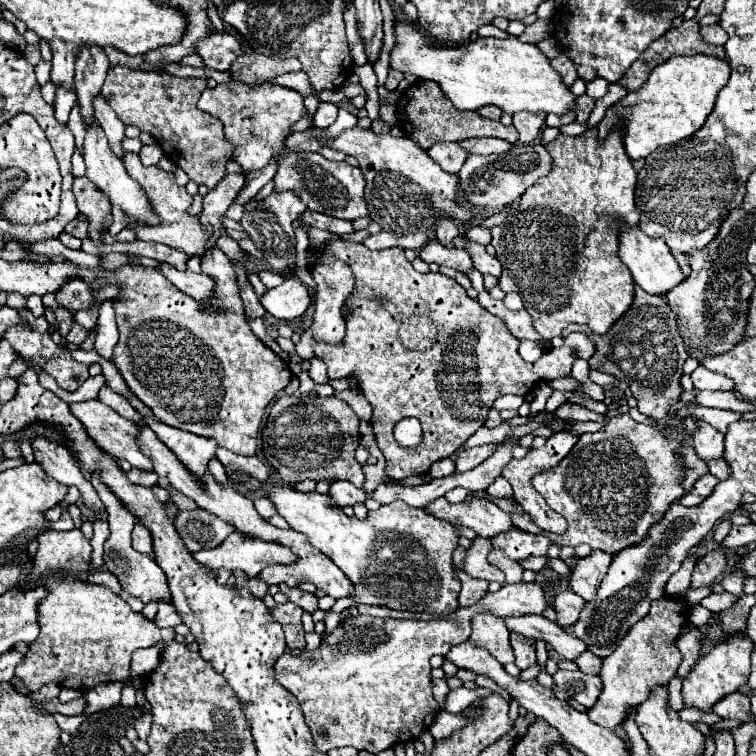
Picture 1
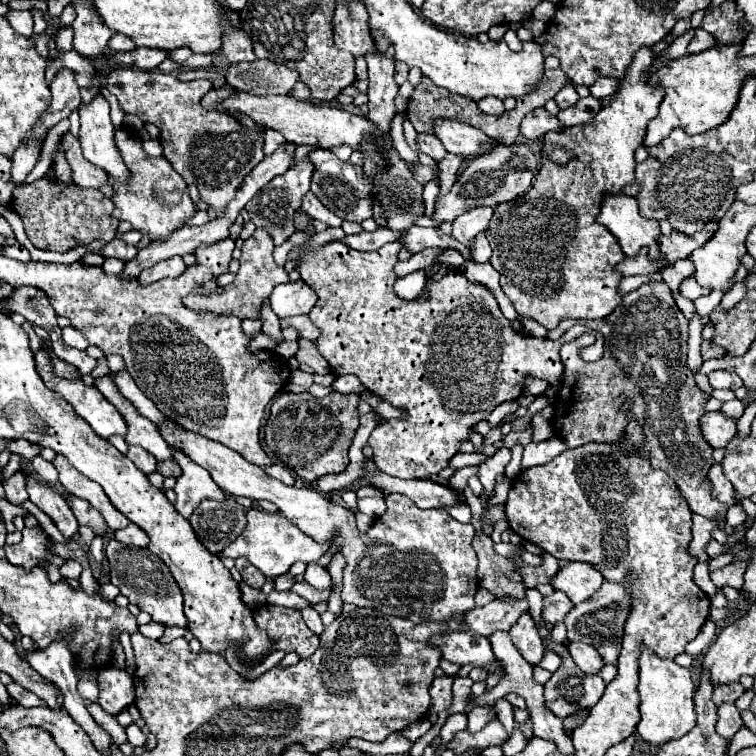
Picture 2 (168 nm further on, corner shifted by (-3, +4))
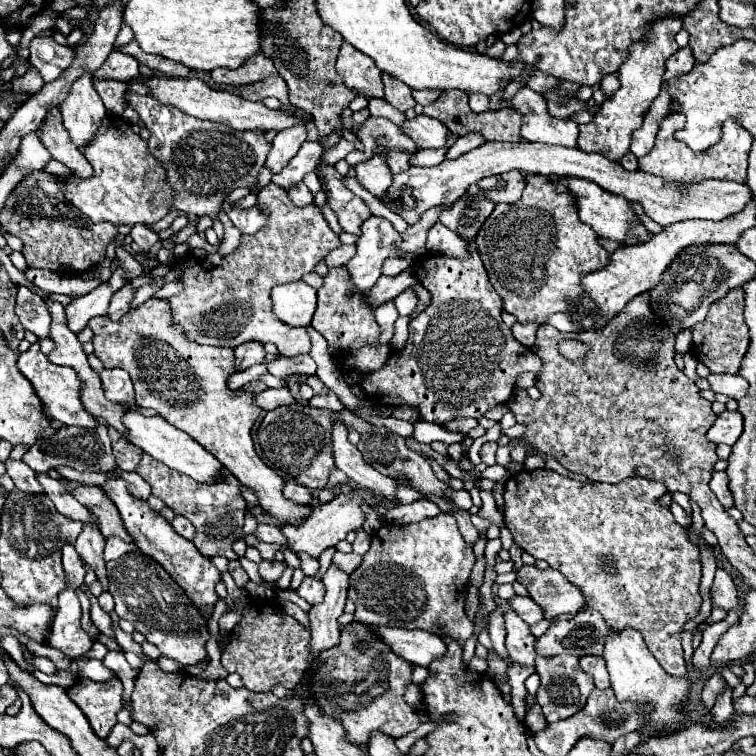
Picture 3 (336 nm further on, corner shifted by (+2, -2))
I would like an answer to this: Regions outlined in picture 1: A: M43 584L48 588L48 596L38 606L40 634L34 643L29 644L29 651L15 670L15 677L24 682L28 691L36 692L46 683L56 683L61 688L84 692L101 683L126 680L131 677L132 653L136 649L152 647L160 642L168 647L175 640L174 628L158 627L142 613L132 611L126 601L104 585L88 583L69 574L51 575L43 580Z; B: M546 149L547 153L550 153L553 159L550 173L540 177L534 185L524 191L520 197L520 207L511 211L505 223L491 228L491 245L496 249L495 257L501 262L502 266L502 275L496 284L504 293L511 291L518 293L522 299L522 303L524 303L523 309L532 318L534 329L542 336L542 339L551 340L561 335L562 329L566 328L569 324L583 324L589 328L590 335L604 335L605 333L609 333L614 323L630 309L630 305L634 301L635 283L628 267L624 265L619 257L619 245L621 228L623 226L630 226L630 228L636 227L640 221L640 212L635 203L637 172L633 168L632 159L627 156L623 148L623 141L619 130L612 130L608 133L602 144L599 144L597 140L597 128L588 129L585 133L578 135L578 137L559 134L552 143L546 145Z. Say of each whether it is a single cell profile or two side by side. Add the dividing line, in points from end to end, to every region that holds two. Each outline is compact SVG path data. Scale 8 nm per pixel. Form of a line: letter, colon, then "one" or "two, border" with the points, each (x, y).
A: one
B: one

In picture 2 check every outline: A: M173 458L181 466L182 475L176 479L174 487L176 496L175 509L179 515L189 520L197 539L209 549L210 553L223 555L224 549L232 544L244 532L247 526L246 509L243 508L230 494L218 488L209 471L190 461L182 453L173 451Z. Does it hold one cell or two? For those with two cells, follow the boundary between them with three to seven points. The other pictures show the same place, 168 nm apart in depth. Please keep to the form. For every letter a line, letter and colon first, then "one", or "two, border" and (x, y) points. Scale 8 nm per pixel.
A: two, border (226, 494), (221, 499), (204, 498), (192, 511), (189, 519)

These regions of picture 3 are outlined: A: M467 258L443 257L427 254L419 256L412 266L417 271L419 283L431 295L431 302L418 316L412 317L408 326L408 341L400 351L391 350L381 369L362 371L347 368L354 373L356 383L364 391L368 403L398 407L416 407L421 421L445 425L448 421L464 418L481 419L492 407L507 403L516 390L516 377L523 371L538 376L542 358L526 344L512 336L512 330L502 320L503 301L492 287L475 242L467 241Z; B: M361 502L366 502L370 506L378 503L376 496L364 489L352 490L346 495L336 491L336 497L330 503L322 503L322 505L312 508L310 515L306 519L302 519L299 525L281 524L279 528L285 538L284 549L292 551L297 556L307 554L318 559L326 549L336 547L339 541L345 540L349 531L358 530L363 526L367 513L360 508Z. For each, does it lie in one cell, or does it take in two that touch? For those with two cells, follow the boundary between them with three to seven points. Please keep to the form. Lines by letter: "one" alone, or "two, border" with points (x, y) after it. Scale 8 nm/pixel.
A: one
B: one

